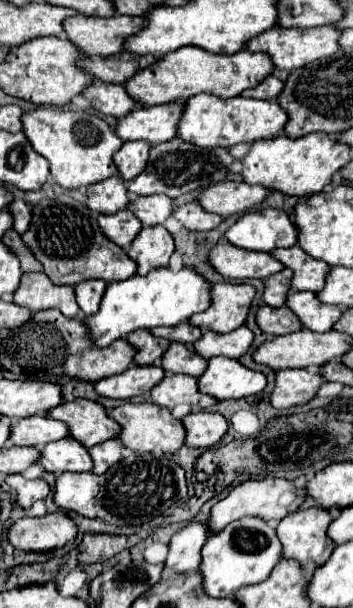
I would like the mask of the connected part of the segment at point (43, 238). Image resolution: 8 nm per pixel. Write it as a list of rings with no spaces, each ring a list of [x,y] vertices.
[[[60,194],[56,198],[40,200],[32,210],[32,224],[22,240],[30,246],[34,256],[42,262],[44,272],[54,284],[78,284],[92,278],[102,278],[106,282],[126,280],[136,274],[136,262],[132,262],[126,252],[108,240],[92,210],[80,202],[76,202],[68,194]]]

